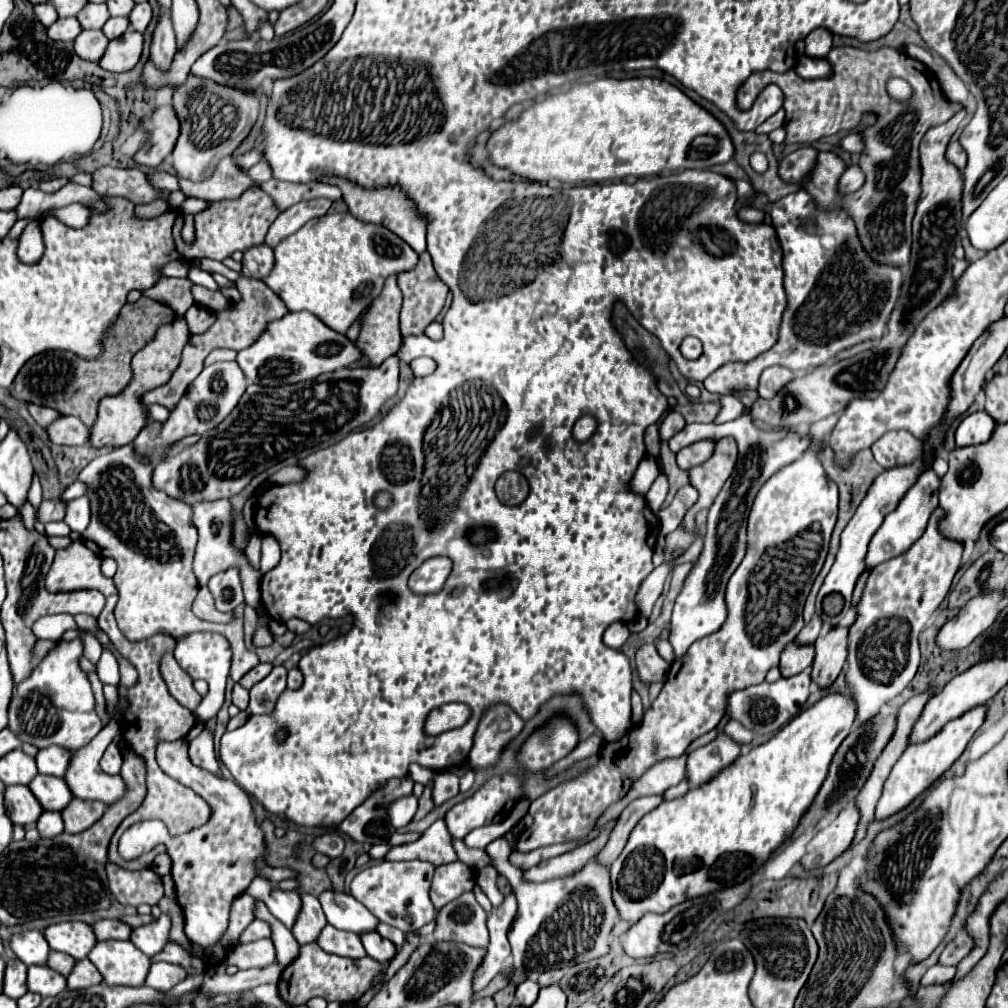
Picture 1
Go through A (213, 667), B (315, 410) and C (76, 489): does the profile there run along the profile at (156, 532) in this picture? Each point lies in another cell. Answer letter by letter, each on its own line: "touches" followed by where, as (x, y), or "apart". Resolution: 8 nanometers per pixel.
A: touches (217, 633)
B: touches (166, 493)
C: touches (86, 484)

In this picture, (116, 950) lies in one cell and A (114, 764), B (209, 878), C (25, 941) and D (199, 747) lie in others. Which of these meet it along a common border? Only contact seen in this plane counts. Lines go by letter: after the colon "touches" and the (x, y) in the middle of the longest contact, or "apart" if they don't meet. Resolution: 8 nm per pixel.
A: apart
B: apart
C: apart
D: apart

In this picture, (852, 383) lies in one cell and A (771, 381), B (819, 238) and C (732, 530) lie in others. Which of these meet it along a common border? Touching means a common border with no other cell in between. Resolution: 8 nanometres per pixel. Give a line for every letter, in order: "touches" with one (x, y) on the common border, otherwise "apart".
A: touches (778, 391)
B: touches (892, 309)
C: touches (750, 415)

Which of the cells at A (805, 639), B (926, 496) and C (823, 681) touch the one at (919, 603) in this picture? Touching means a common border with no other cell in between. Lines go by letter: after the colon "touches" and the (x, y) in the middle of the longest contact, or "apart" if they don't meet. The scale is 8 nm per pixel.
A: apart
B: touches (911, 544)
C: touches (847, 647)

